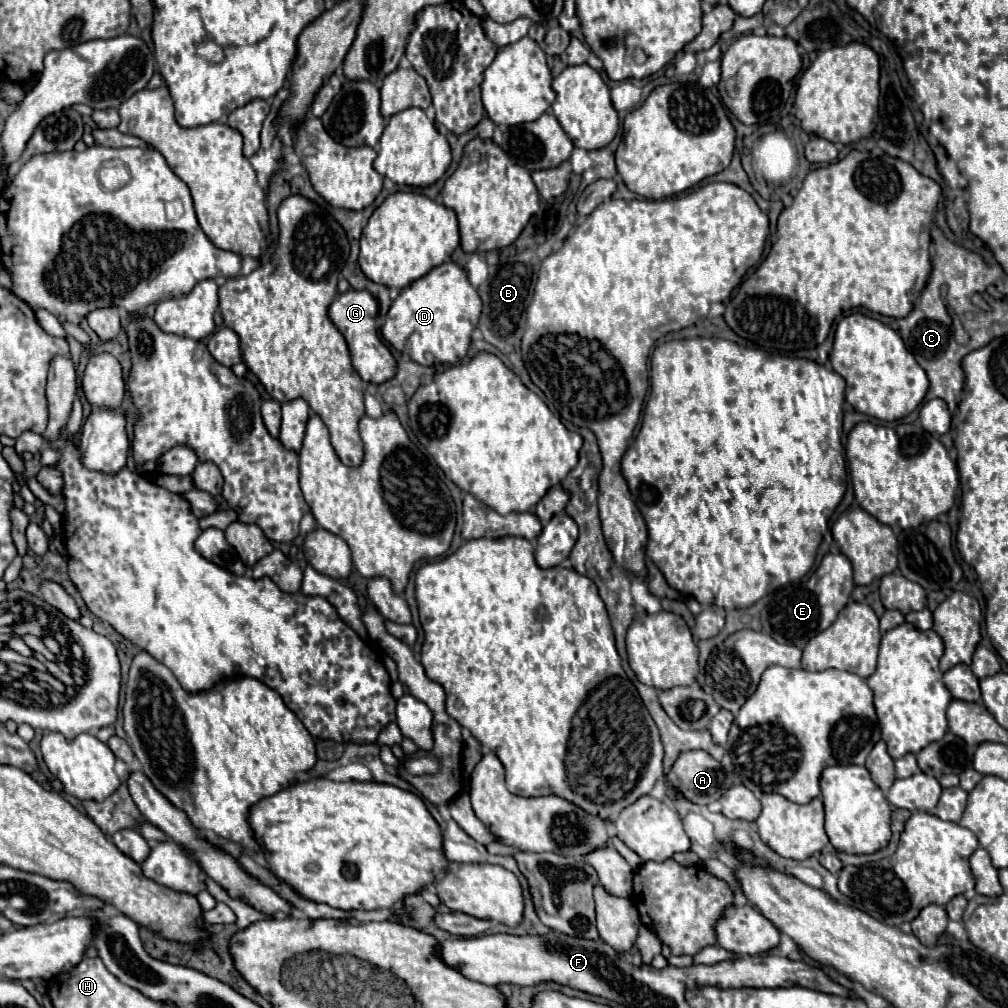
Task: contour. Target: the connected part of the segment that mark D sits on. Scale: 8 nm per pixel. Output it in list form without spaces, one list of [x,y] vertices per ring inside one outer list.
[[[444,262],[400,292],[386,314],[382,336],[398,352],[408,354],[422,366],[456,364],[468,352],[470,336],[478,326],[480,314],[482,300],[468,282],[466,272],[454,262]]]

